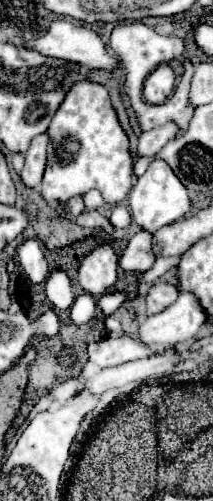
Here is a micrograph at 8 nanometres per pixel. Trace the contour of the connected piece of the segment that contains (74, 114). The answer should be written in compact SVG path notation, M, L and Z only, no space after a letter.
M81 80L71 86L65 100L53 114L47 128L47 168L41 184L43 198L67 200L69 196L85 194L91 188L101 190L105 202L123 202L133 188L133 154L129 148L129 136L121 128L117 110L111 104L109 92L99 82Z

